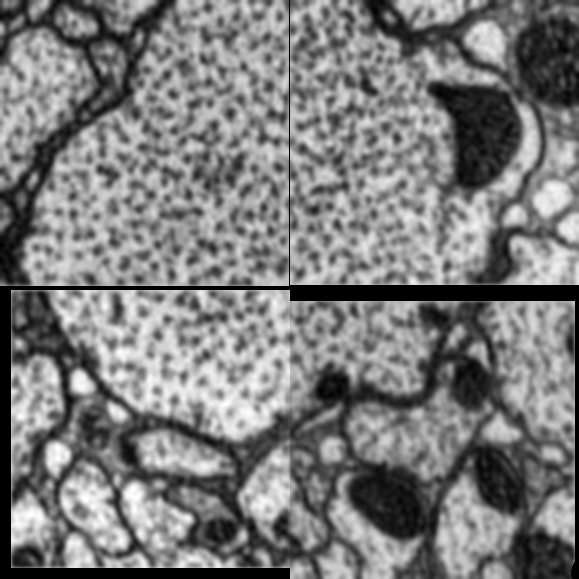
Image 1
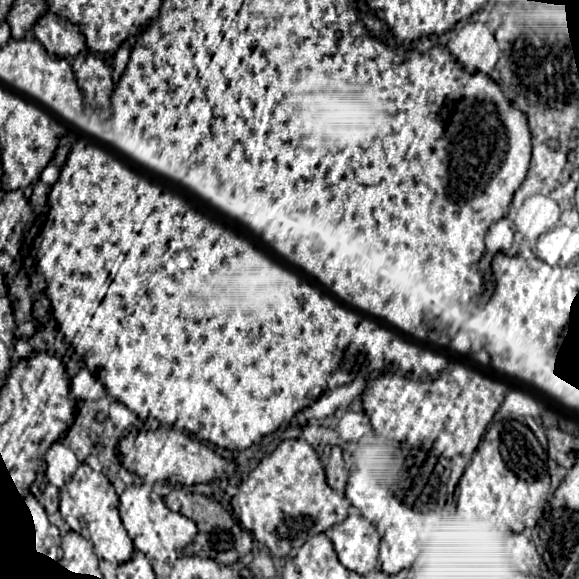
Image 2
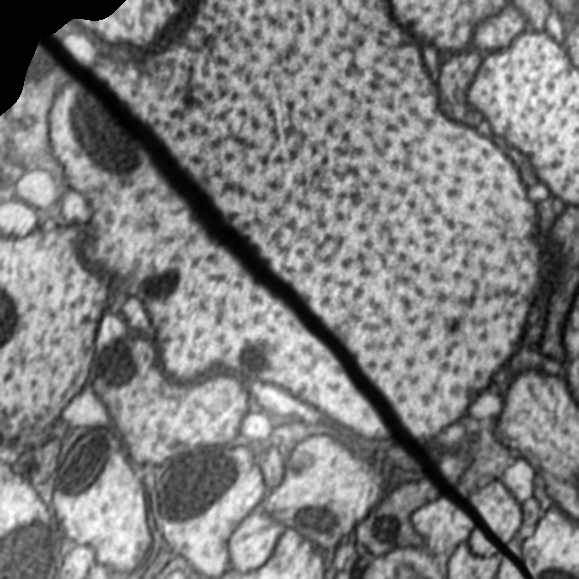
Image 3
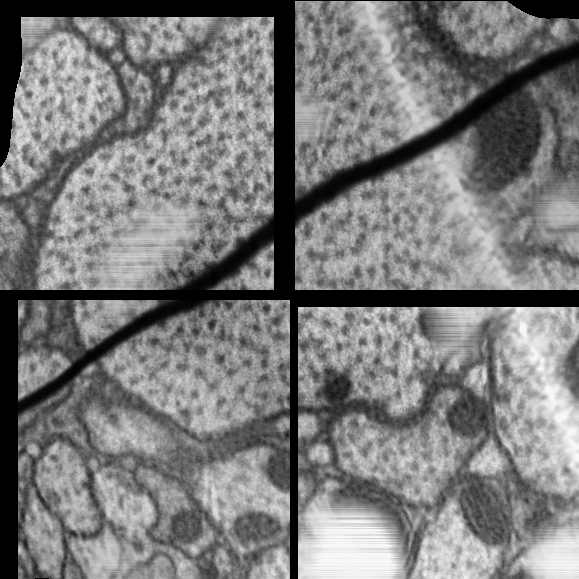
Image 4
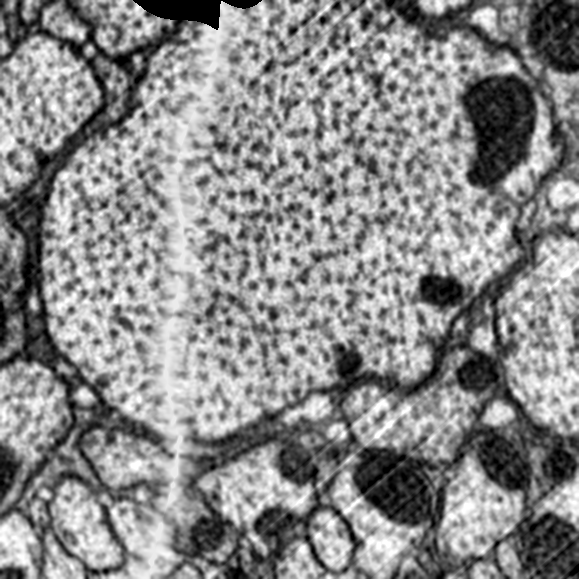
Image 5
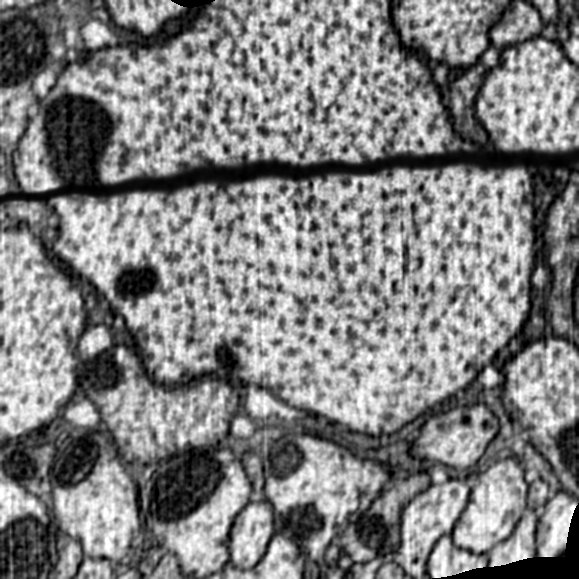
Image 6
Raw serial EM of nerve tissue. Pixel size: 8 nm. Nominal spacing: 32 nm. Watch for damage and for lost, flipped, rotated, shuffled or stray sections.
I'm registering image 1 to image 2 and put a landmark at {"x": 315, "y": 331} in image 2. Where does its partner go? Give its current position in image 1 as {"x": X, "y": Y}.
{"x": 294, "y": 354}

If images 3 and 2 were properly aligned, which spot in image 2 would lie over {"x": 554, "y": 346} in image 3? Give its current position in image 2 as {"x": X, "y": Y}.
{"x": 23, "y": 327}

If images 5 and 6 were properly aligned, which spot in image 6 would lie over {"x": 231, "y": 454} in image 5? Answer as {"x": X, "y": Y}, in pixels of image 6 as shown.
{"x": 347, "y": 450}

